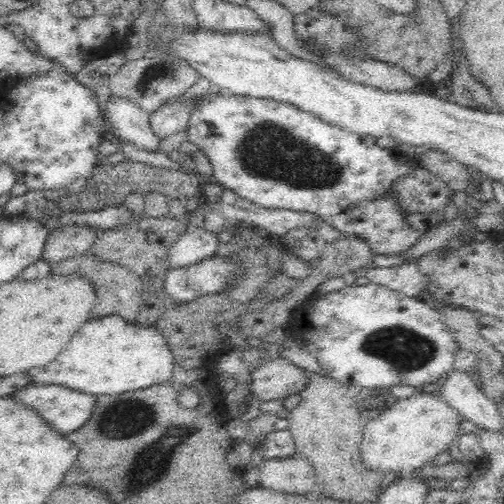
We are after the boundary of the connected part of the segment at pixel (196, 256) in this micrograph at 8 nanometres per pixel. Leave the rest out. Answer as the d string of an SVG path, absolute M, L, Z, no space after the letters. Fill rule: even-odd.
M191 227L171 244L172 248L168 248L165 257L167 268L180 268L210 258L216 252L217 246L216 233Z

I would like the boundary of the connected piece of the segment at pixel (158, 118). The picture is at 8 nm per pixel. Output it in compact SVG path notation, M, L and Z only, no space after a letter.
M193 97L180 104L162 105L156 112L149 115L152 132L159 140L182 132L186 128L192 110L194 110Z

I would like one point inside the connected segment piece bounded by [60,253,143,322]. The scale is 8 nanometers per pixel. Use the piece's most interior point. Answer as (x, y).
(118, 291)

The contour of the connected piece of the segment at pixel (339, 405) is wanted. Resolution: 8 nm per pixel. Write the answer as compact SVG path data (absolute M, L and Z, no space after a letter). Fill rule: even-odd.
M307 372L305 387L299 392L297 407L289 410L287 429L295 442L295 453L313 467L316 490L324 496L352 503L376 502L387 479L360 463L359 444L366 419L356 407L354 390L336 382L330 375Z

